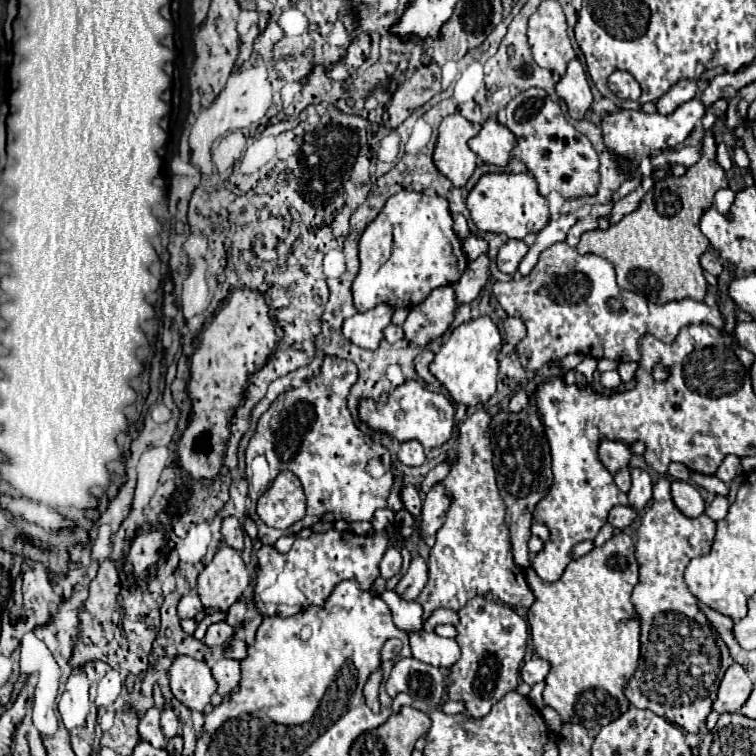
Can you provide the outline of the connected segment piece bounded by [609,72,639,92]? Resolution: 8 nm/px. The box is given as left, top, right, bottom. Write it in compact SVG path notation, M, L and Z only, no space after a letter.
M615 72L609 78L609 86L617 86L617 92L619 92L619 86L625 88L625 86L639 86L639 84L635 82L635 78L631 74L627 74L627 72Z

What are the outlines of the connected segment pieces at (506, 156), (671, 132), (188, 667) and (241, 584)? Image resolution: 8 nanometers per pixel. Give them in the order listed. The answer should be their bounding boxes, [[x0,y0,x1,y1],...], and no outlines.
[[469,120,515,168],[601,98,707,164],[169,656,217,712],[197,546,251,612]]

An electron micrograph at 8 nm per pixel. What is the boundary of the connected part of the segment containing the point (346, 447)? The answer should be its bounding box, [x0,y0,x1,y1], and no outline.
[247,356,393,546]

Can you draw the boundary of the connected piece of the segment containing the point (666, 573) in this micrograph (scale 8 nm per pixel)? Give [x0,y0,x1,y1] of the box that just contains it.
[625,478,733,746]

